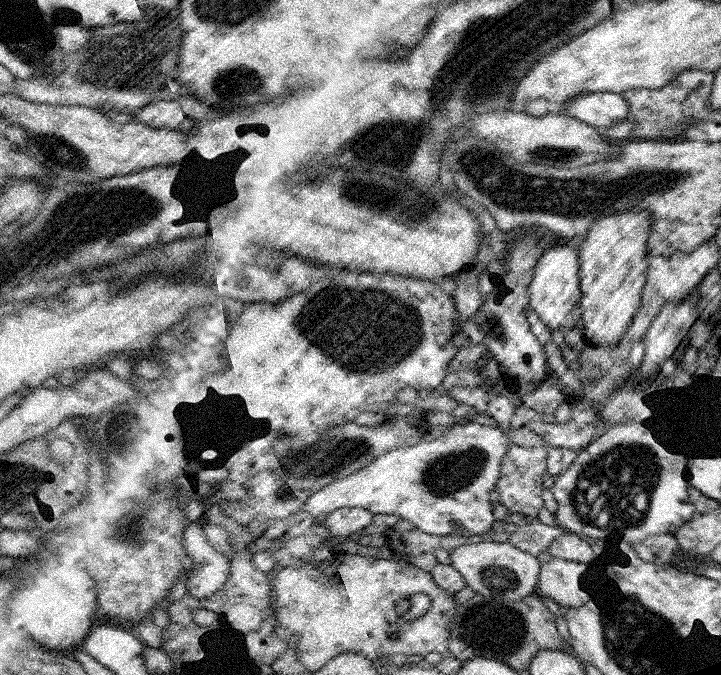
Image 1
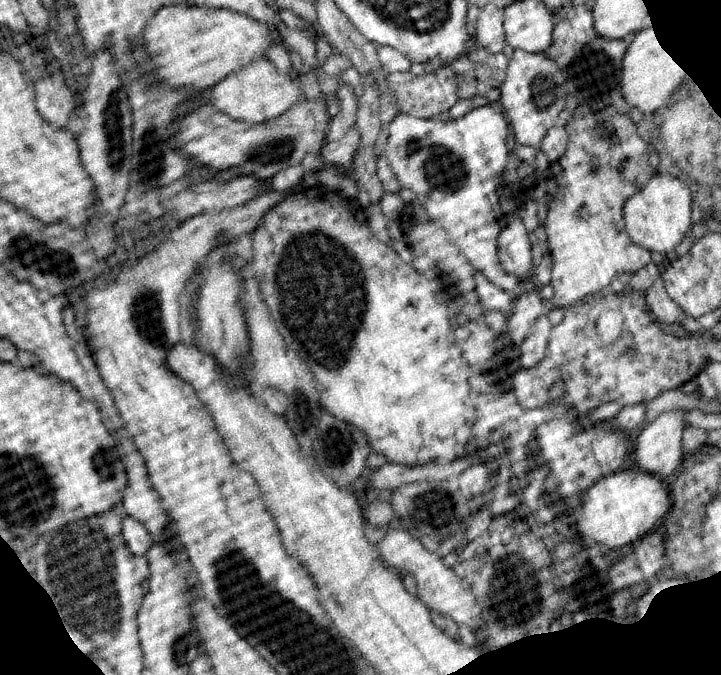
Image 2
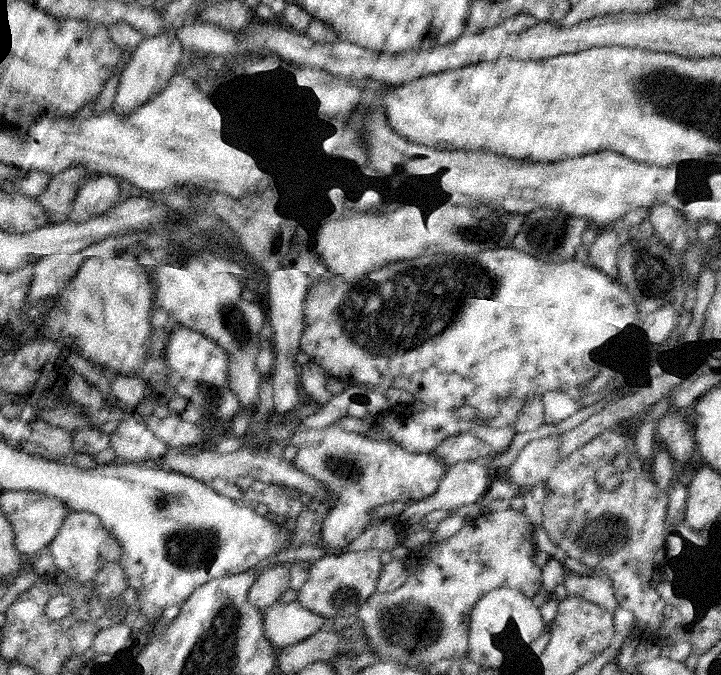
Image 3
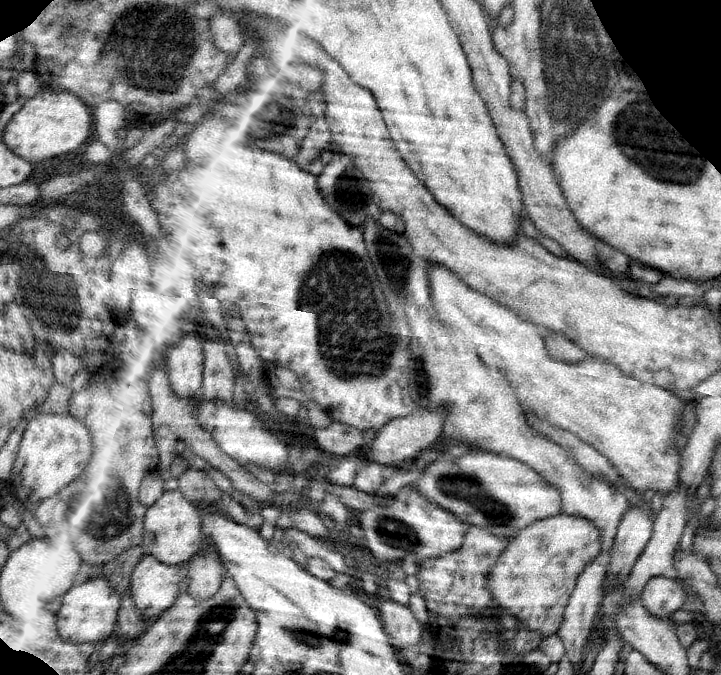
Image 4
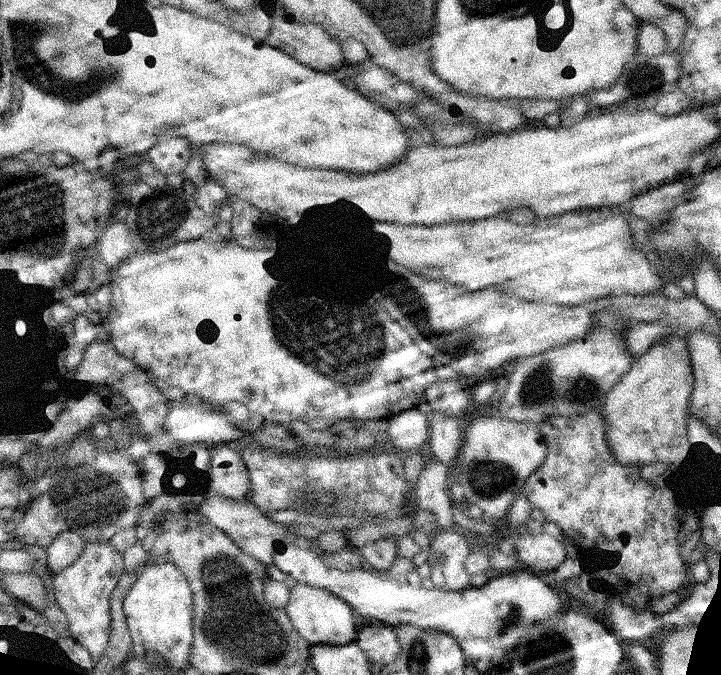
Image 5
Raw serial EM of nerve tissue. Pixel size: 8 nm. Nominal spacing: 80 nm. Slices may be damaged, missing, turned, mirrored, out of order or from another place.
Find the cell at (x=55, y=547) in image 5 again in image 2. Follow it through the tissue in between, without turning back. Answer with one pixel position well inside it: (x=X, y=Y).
(x=660, y=303)

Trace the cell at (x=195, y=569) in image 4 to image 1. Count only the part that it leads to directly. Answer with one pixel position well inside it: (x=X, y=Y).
(x=569, y=547)

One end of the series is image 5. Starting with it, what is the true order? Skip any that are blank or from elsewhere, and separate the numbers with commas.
5, 4, 3, 2, 1

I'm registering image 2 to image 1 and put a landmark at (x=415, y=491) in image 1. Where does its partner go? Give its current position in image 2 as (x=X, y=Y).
(x=474, y=196)

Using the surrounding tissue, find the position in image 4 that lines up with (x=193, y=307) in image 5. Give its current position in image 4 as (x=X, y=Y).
(x=249, y=209)

